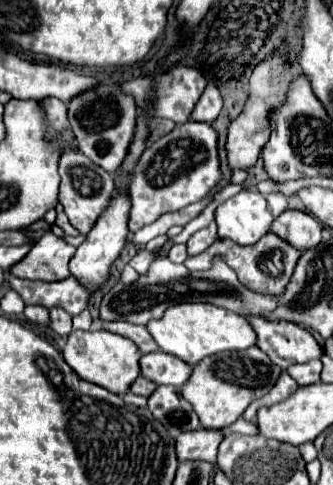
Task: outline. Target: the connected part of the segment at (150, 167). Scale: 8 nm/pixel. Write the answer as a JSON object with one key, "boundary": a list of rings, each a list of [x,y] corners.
{"boundary":[[[197,121],[177,125],[169,135],[153,141],[153,145],[149,145],[135,163],[133,175],[127,183],[127,195],[131,201],[127,223],[129,231],[135,233],[165,213],[179,211],[205,199],[221,179],[223,173],[217,153],[217,131],[213,125]]]}

